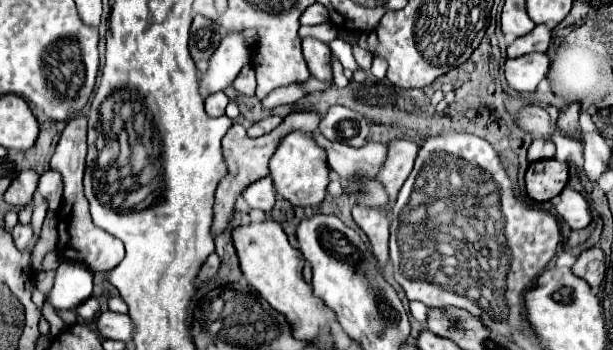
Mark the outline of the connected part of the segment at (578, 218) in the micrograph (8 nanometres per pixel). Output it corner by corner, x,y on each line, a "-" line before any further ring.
565,187
559,197
561,197
559,215
567,221
567,225
571,229
583,229
591,223
589,205
587,205
587,201
583,199
583,195
579,191
573,191
573,189

